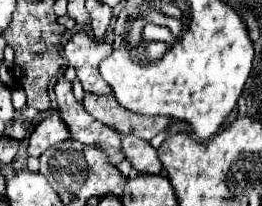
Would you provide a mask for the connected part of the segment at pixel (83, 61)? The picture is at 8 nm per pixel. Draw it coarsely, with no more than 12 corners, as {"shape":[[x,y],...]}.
{"shape":[[77,32],[65,44],[65,58],[77,70],[85,92],[109,94],[99,64],[113,52]]}

